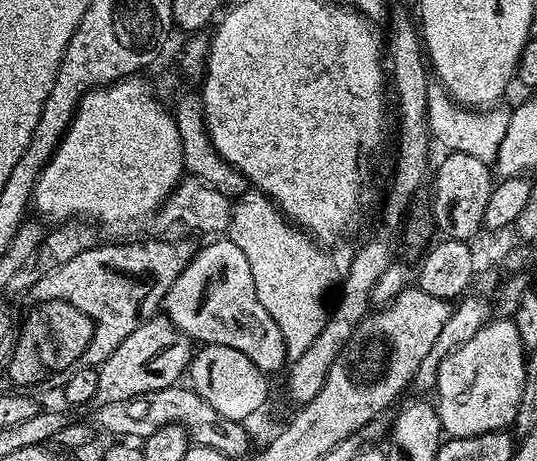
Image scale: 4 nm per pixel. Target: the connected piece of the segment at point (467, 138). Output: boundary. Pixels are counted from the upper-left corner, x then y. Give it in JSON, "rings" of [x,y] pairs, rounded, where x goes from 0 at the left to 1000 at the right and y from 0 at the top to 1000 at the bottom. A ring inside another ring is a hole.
{"rings":[[[816,180],[799,189],[795,217],[795,265],[803,278],[803,295],[812,308],[827,315],[827,325],[842,332],[881,336],[888,345],[920,351],[933,306],[940,302],[940,284],[948,284],[952,247],[931,232],[872,232],[849,223],[840,204]]]}

